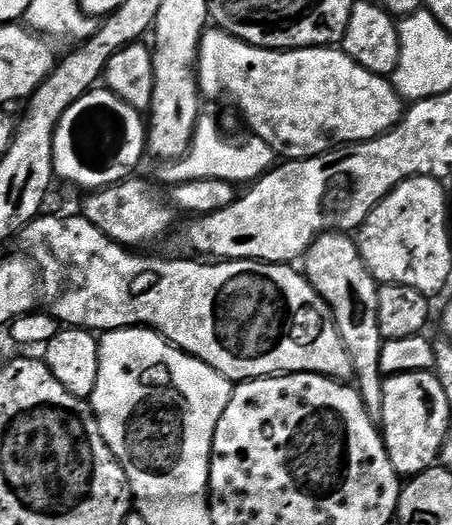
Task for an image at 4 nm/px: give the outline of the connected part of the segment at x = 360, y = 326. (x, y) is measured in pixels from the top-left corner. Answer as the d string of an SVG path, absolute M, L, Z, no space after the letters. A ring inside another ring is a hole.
M339 231L317 235L302 260L302 267L308 280L312 282L312 288L323 297L332 311L338 333L350 353L354 386L362 397L364 408L369 415L379 416L386 378L385 372L380 372L380 346L382 346L378 329L380 287L362 261L357 240L351 234Z

